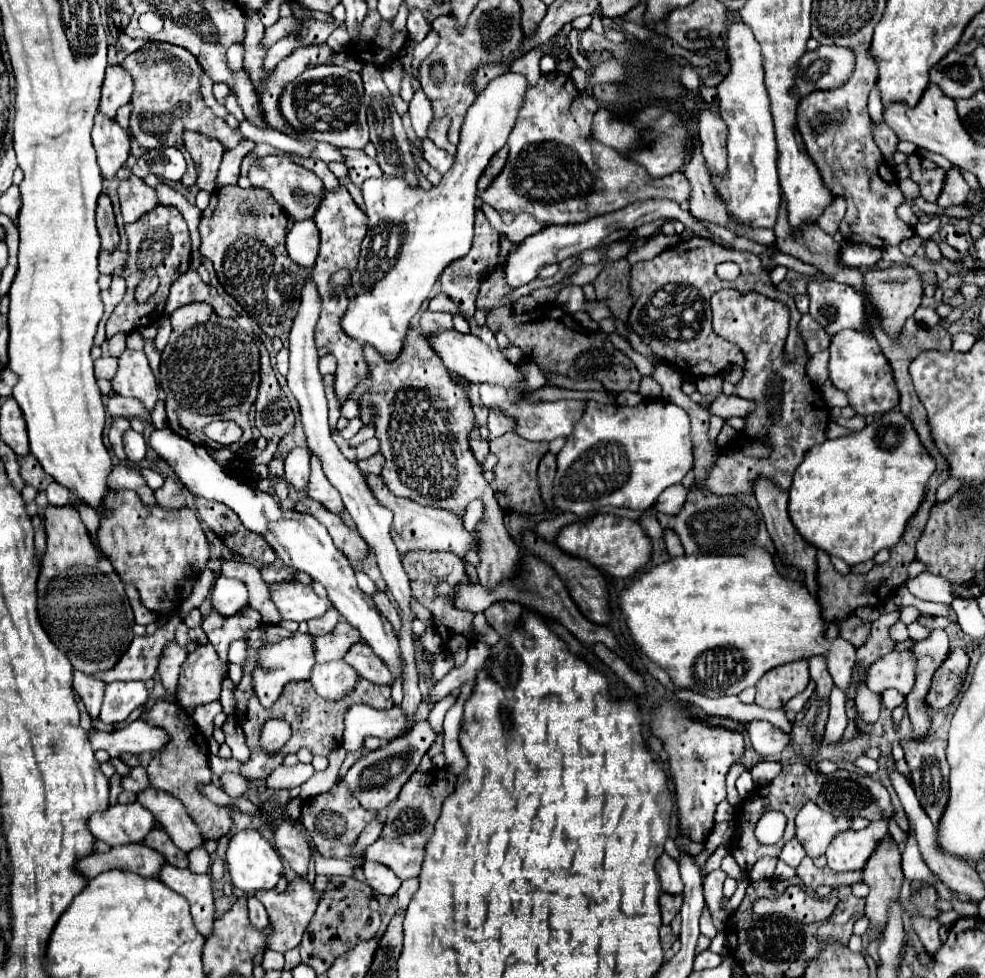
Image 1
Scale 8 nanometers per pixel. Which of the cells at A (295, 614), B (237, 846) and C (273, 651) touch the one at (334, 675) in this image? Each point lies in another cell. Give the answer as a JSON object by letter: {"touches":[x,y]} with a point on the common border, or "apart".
{"A":"apart","B":"apart","C":{"touches":[310,672]}}

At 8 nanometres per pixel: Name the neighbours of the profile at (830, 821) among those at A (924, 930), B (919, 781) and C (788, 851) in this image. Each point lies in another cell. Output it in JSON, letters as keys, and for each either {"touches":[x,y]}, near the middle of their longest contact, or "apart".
{"A":"apart","B":"apart","C":{"touches":[802,845]}}

